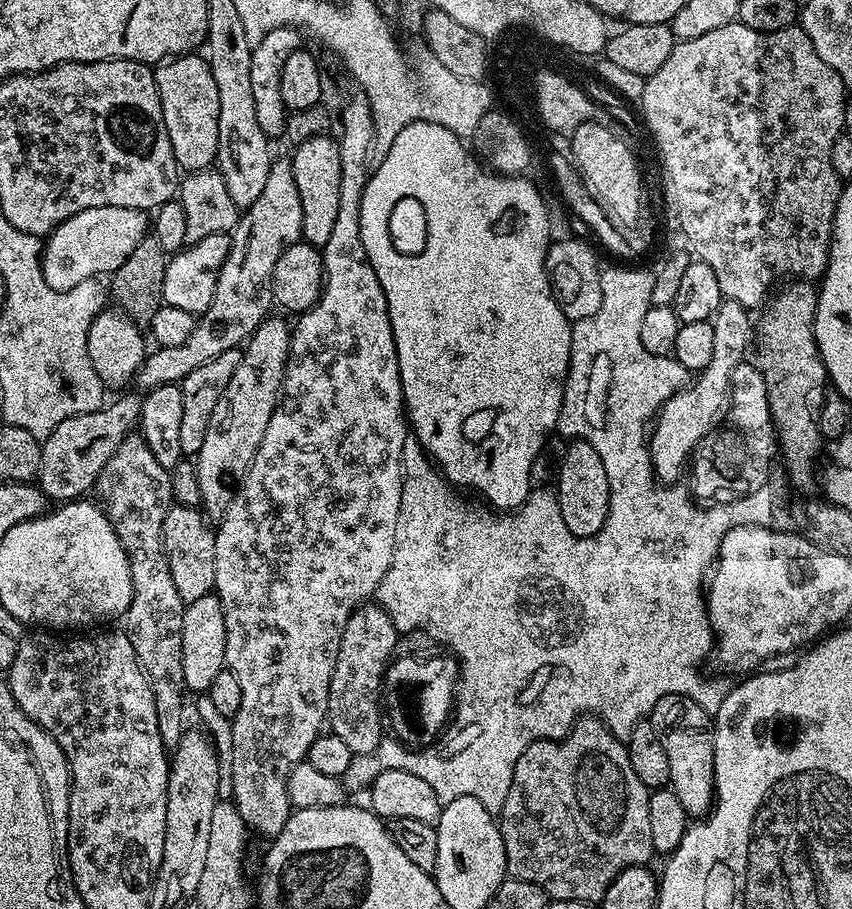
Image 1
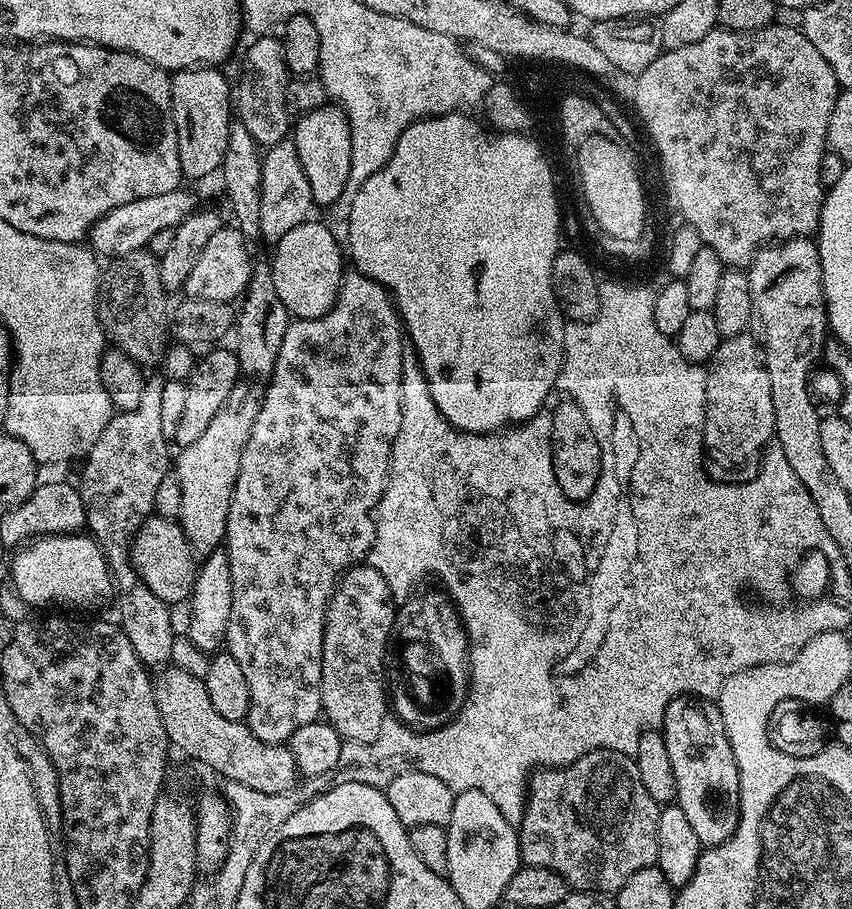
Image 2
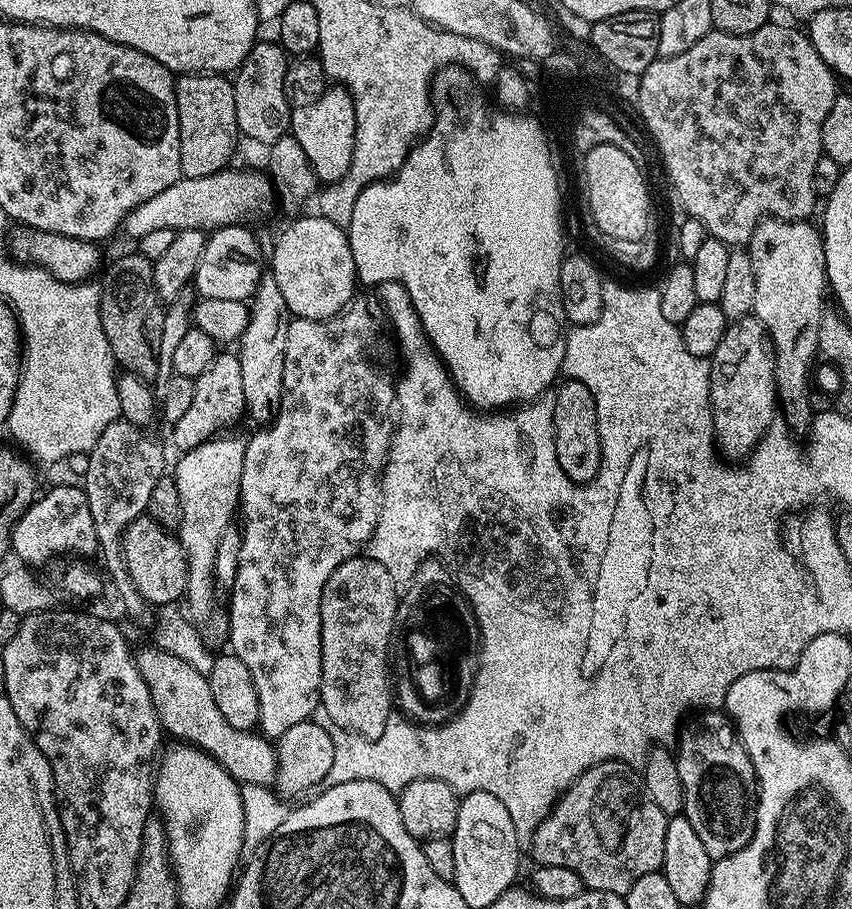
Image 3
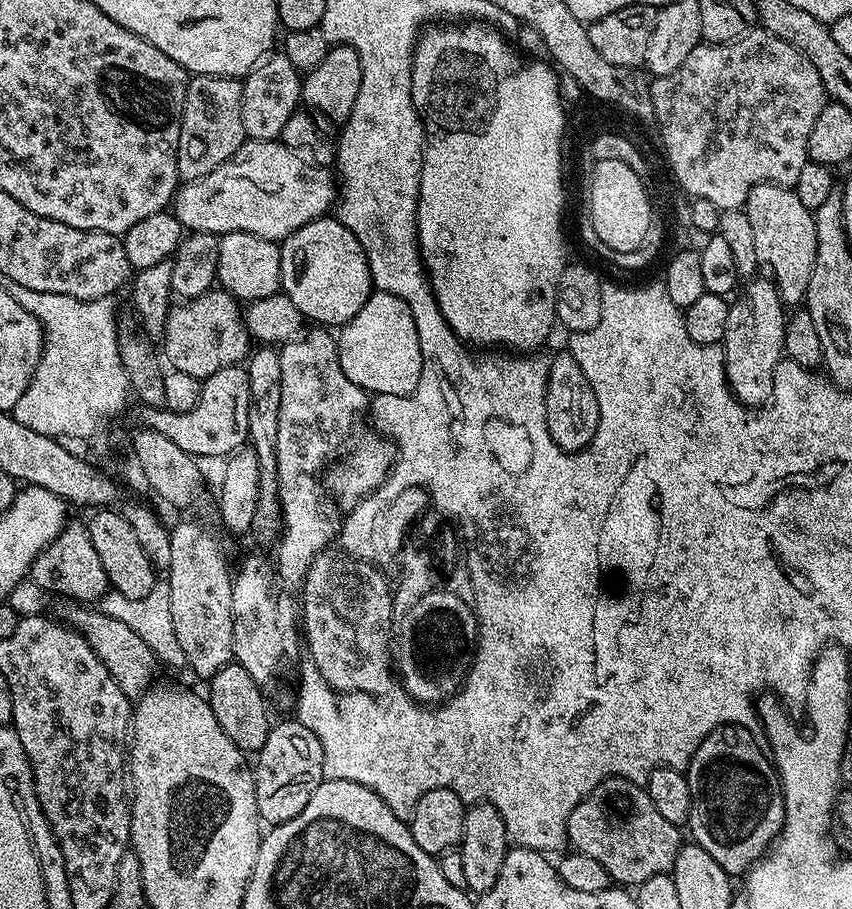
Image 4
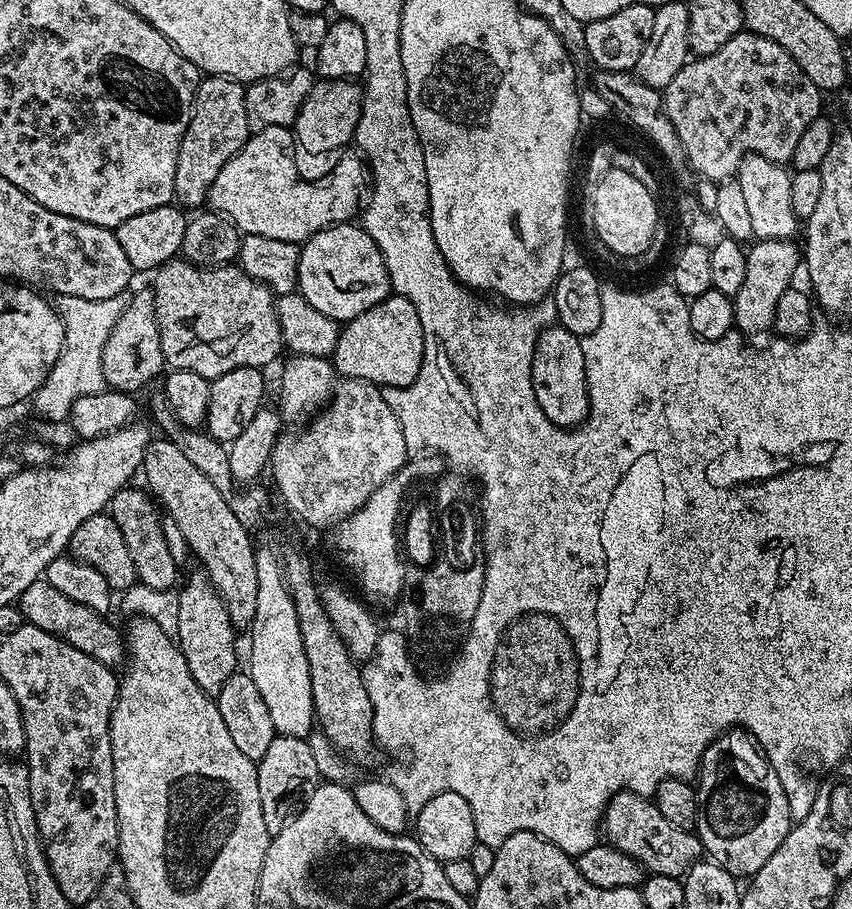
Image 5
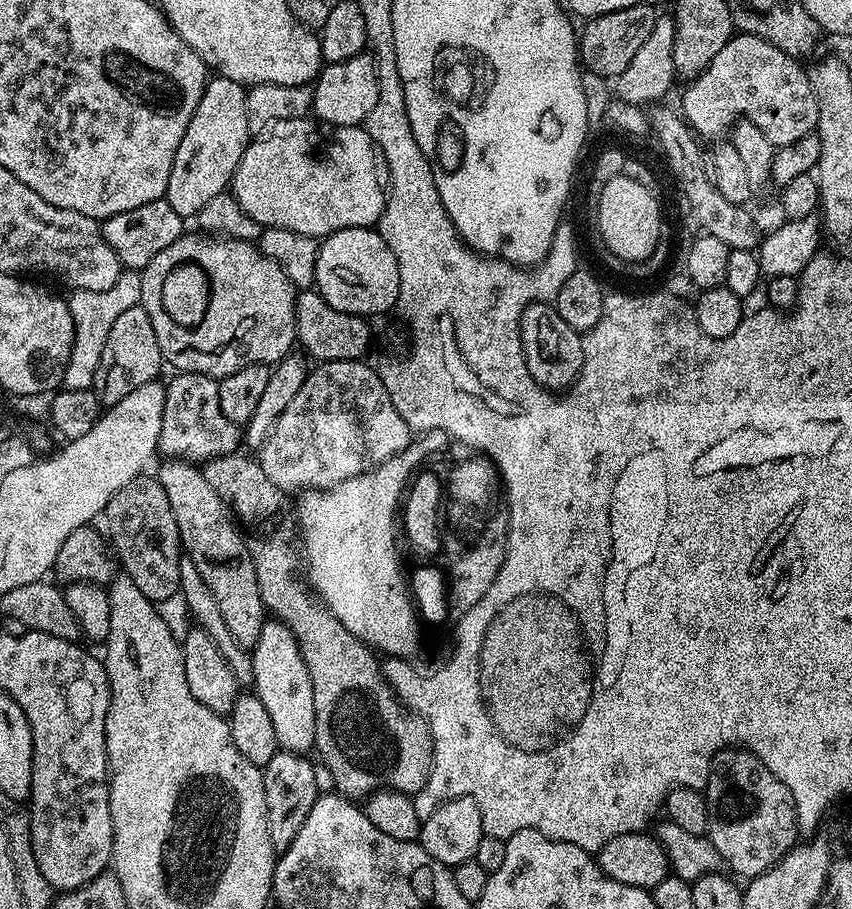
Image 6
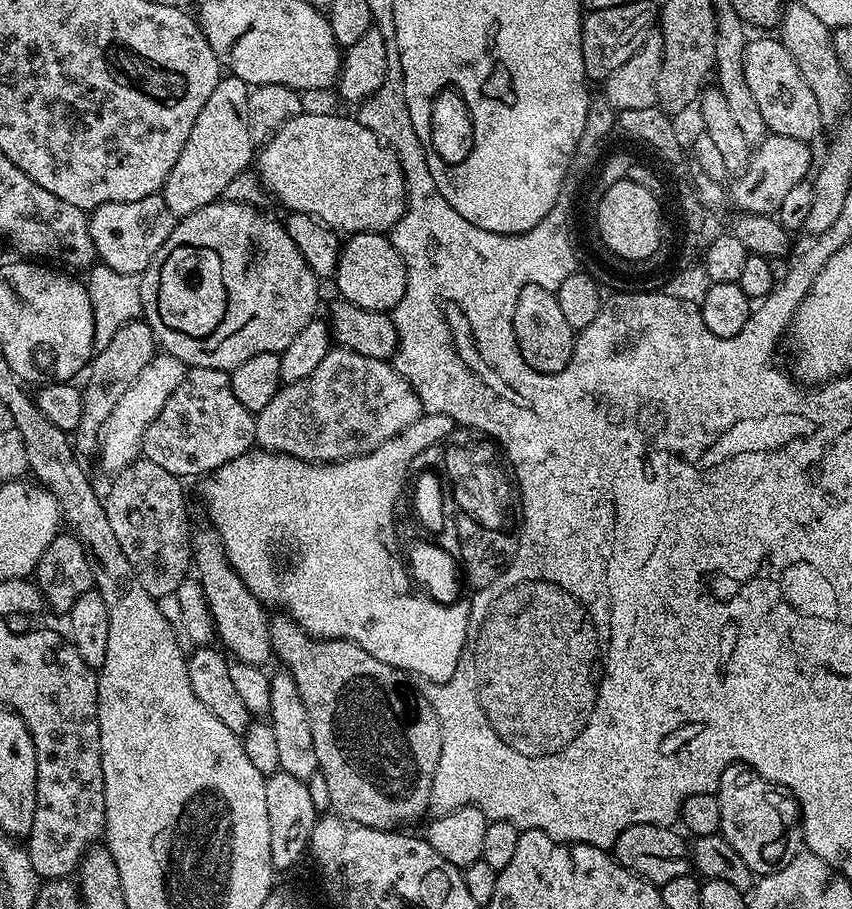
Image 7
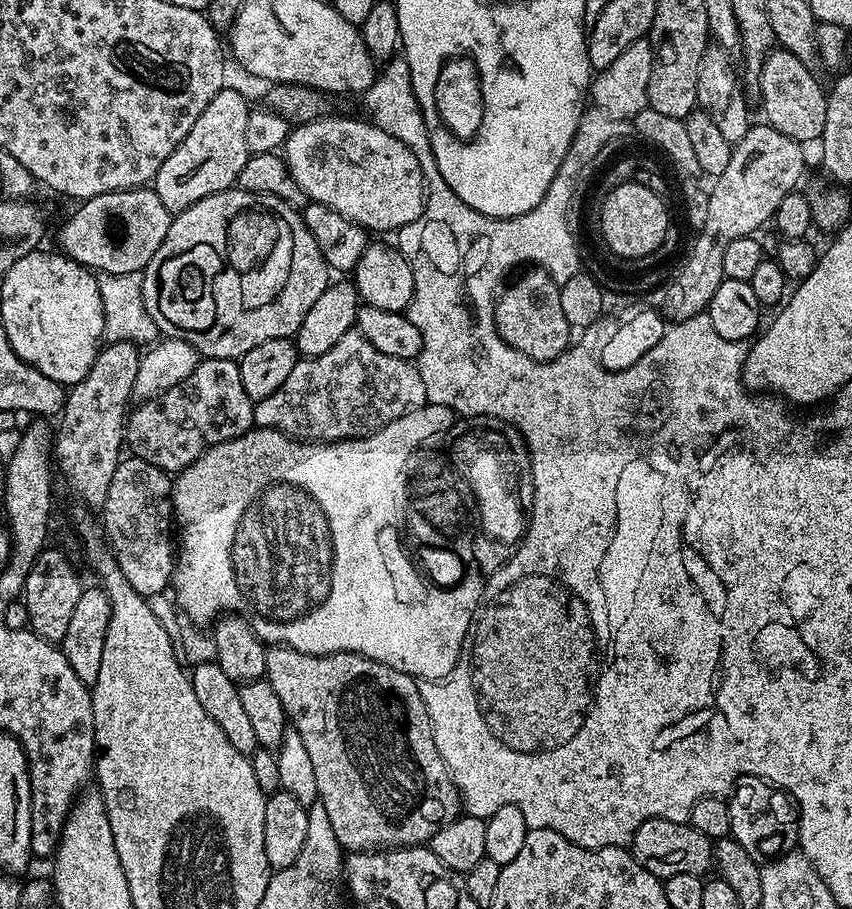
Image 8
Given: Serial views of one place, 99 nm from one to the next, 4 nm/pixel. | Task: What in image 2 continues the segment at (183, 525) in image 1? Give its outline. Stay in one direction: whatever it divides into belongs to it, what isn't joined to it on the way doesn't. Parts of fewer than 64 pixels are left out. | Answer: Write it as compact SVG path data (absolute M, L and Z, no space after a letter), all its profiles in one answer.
M153 514L144 519L139 531L136 532L136 539L133 541L130 549L131 559L136 563L136 568L142 582L147 585L159 600L166 601L170 606L177 606L189 599L192 594L192 587L196 581L196 573L198 571L198 556L192 547L188 535L184 532L179 519L168 516L159 516Z

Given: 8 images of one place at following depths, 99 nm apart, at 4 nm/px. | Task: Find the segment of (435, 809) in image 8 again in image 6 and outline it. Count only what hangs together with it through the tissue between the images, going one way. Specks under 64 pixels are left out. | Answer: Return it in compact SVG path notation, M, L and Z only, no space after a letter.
M231 452L225 456L219 456L213 460L203 461L202 471L206 482L210 482L210 486L214 486L214 490L218 494L218 498L222 498L222 502L227 504L229 512L232 513L237 525L247 535L245 535L244 541L246 546L250 550L252 555L252 561L254 562L254 570L258 574L258 586L260 587L260 597L264 603L265 609L275 619L278 619L285 624L290 630L290 634L294 634L294 638L298 642L298 650L302 650L302 658L306 662L306 670L310 670L310 682L314 686L314 714L316 715L316 746L315 751L318 754L319 759L324 762L326 766L330 768L332 774L334 774L334 782L336 783L335 791L339 795L347 796L349 798L367 798L372 793L379 791L380 789L392 789L396 792L402 792L407 794L415 794L423 788L424 784L428 780L428 775L432 769L432 735L428 729L428 724L422 717L417 716L415 712L411 710L405 710L400 702L400 699L392 691L391 686L388 685L387 680L384 679L382 671L381 661L378 659L377 653L373 649L369 648L367 644L362 643L358 638L354 638L354 634L350 634L350 630L346 630L346 626L342 626L342 622L338 622L338 618L334 618L334 614L324 604L320 603L319 599L314 595L311 587L303 579L300 580L296 577L296 552L298 556L298 548L291 544L291 540L298 536L298 516L294 511L294 504L290 501L289 493L282 491L278 486L274 486L274 482L270 482L270 478L266 478L266 470L262 470L259 459L253 458L252 460L248 456L240 456L236 452Z

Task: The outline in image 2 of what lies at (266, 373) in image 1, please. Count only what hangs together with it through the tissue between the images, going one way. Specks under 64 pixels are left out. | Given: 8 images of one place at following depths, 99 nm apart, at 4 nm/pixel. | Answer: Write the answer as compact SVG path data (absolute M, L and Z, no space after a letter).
M243 391L232 392L218 414L214 414L214 419L210 421L210 426L206 426L206 431L202 433L202 438L198 442L190 442L179 449L180 457L174 460L174 476L180 479L180 513L178 519L184 532L188 535L193 549L197 553L207 554L217 551L223 545L226 522L230 514L230 502L236 489L236 479L240 473L240 459L242 450L250 438L250 434L256 425L256 416L260 412L260 400L244 400Z

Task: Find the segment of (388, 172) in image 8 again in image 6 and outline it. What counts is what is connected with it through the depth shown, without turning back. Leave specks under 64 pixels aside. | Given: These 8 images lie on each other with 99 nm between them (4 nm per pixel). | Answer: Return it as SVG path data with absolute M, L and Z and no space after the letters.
M290 118L286 122L274 122L266 129L263 134L257 135L255 139L248 145L248 149L242 154L242 162L238 162L238 170L232 175L232 183L230 191L236 198L236 202L241 213L244 212L249 216L247 219L253 225L260 224L261 229L281 228L282 230L294 230L296 234L306 234L323 238L334 234L338 230L346 230L347 228L371 228L379 225L380 215L384 213L384 207L388 204L388 163L386 158L380 152L379 146L370 138L370 134L362 126L342 126L341 128L333 127L331 129L332 137L328 140L328 145L321 150L320 156L316 156L316 147L320 144L320 132L317 121L312 118Z

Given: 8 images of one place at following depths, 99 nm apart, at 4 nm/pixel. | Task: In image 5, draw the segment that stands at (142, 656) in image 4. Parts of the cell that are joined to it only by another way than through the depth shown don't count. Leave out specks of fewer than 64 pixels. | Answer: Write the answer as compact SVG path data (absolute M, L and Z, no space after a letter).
M41 578L26 586L20 595L18 607L27 623L38 626L38 630L46 630L46 634L54 634L54 638L74 646L74 650L82 650L82 654L102 662L108 668L115 669L125 663L125 633L121 629L119 632L108 621L107 615L90 610L88 606L81 606L79 602L74 602L74 598L66 598L66 594L54 590L48 580Z

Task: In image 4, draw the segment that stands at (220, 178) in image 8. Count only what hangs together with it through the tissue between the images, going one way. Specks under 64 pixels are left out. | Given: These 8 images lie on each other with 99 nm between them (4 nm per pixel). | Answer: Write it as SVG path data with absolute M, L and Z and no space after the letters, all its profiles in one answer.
M193 75L186 86L186 102L182 114L182 134L178 134L176 175L181 181L197 180L210 170L218 170L244 145L242 126L241 81L231 76Z

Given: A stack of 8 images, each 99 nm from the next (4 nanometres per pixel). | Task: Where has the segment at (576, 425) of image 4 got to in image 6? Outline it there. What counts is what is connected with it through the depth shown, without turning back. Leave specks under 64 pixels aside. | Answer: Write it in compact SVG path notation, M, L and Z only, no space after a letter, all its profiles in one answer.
M548 302L528 304L520 319L520 337L526 366L543 388L564 390L575 384L584 365L584 341L581 333L562 322L555 306Z

